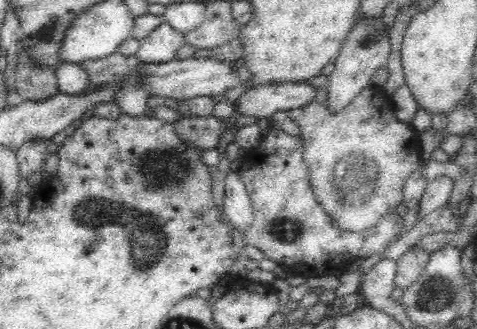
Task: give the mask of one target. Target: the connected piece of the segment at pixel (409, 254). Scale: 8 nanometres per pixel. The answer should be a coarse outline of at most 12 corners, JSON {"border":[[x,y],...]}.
{"border":[[417,243],[397,260],[395,286],[416,282],[434,250]]}

